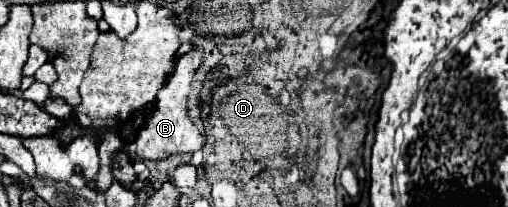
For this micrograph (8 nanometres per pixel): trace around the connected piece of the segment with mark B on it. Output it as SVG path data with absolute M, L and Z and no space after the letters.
M194 48L188 54L184 54L178 60L172 80L166 84L166 88L158 92L154 108L146 112L144 124L136 134L136 142L138 142L136 156L140 160L164 160L172 154L194 154L196 150L202 150L206 146L206 134L200 132L194 126L192 118L188 116L188 94L192 90L194 74L202 66L202 60L204 60L204 50L200 48Z

